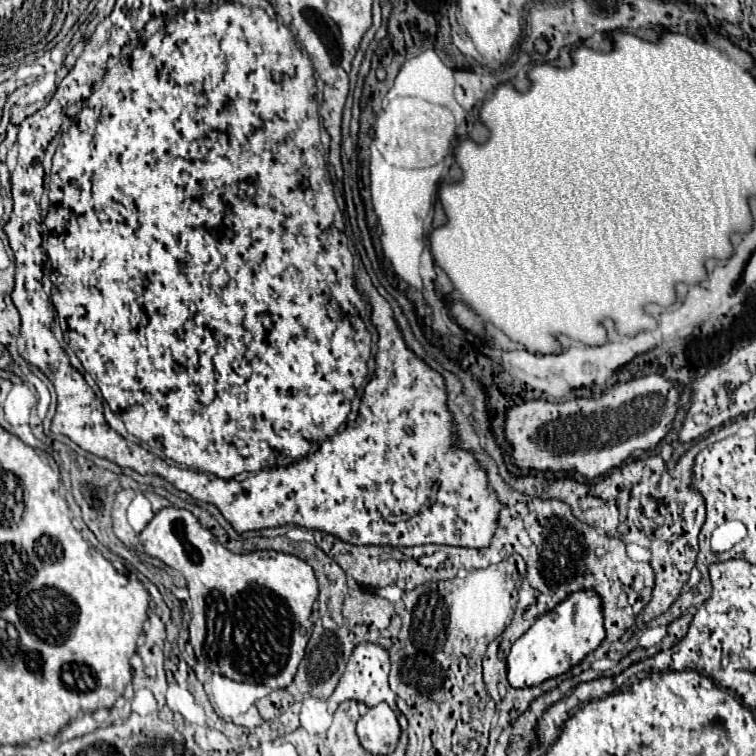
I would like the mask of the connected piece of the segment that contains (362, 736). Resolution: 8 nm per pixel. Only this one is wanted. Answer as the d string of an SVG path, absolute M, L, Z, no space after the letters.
M387 703L371 707L357 723L357 737L363 749L371 755L389 755L395 751L401 729L397 715Z

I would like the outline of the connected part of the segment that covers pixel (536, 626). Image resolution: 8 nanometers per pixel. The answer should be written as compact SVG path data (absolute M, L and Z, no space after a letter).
M591 589L567 595L551 611L543 613L511 647L507 655L507 681L511 687L533 687L551 677L563 675L575 667L587 653L597 649L605 639L603 605Z

